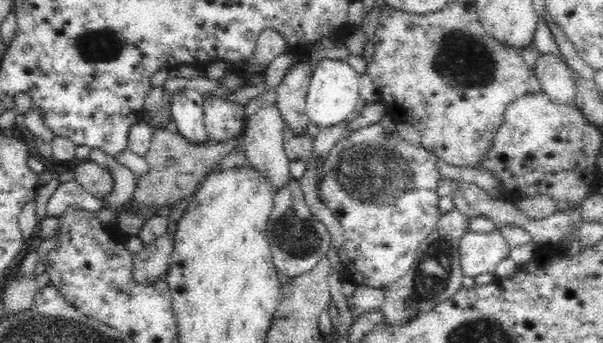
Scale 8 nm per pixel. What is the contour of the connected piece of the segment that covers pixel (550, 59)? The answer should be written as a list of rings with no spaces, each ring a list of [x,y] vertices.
[[[539,53],[533,68],[543,91],[559,104],[574,102],[574,78],[561,55]]]

